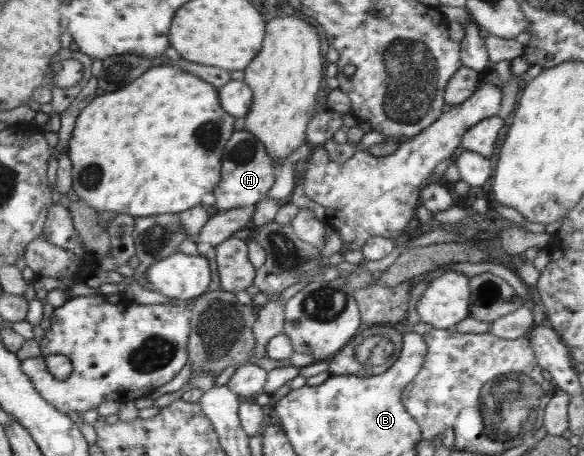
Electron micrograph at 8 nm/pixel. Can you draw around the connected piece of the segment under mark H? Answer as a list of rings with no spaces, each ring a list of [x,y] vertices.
[[[236,131],[226,145],[226,153],[222,160],[221,182],[214,189],[214,210],[231,210],[235,208],[257,205],[265,199],[276,180],[276,174],[282,168],[282,162],[272,158],[265,146],[251,132]]]

